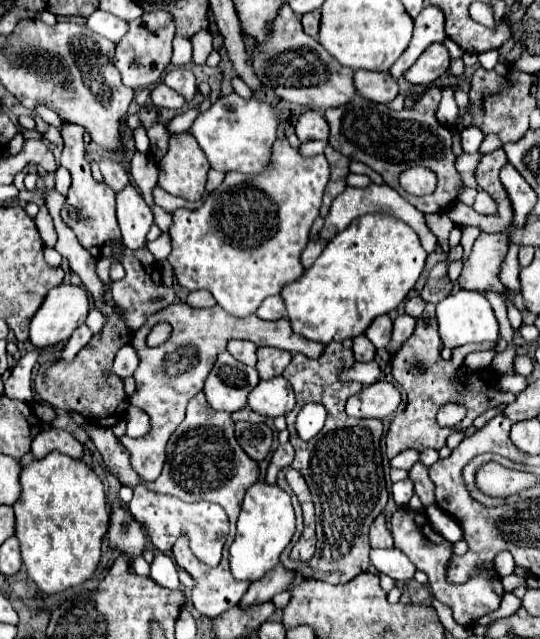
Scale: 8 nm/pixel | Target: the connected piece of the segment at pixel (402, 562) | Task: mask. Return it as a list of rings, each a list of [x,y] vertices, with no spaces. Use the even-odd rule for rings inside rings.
[[[393,548],[393,550],[371,550],[371,564],[379,572],[391,576],[397,582],[407,582],[407,580],[413,580],[413,576],[415,576],[415,566],[397,548]]]

